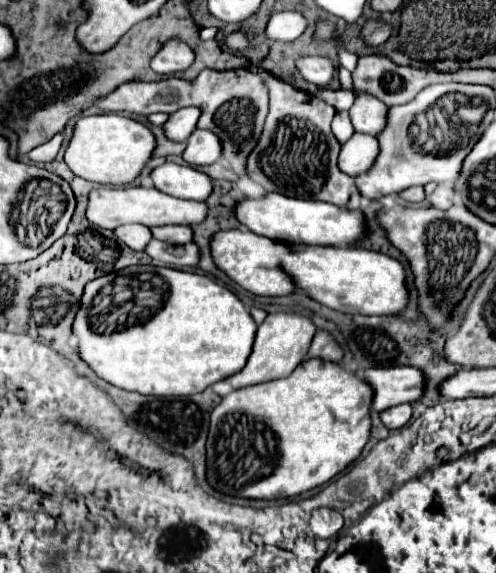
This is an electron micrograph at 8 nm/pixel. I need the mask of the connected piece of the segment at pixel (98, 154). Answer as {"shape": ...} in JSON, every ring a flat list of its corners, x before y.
{"shape":[[101,113,83,117,75,123,73,137,65,149,65,163,75,175,87,181,101,185,125,185,141,173,145,163,151,159,153,149,155,137,143,123,119,113]]}

